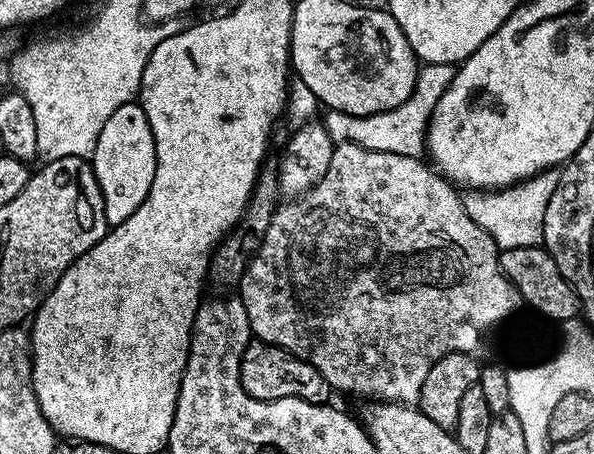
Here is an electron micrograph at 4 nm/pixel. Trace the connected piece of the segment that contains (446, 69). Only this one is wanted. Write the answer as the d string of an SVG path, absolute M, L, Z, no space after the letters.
M426 63L418 70L415 89L411 93L411 97L407 97L407 101L403 101L403 105L374 115L348 115L342 111L326 110L323 122L327 133L333 138L334 144L354 143L355 145L363 145L363 149L375 149L379 153L399 153L407 157L424 156L427 151L429 122L435 113L435 105L439 105L439 97L443 97L443 93L447 93L454 74L455 67L452 63Z

